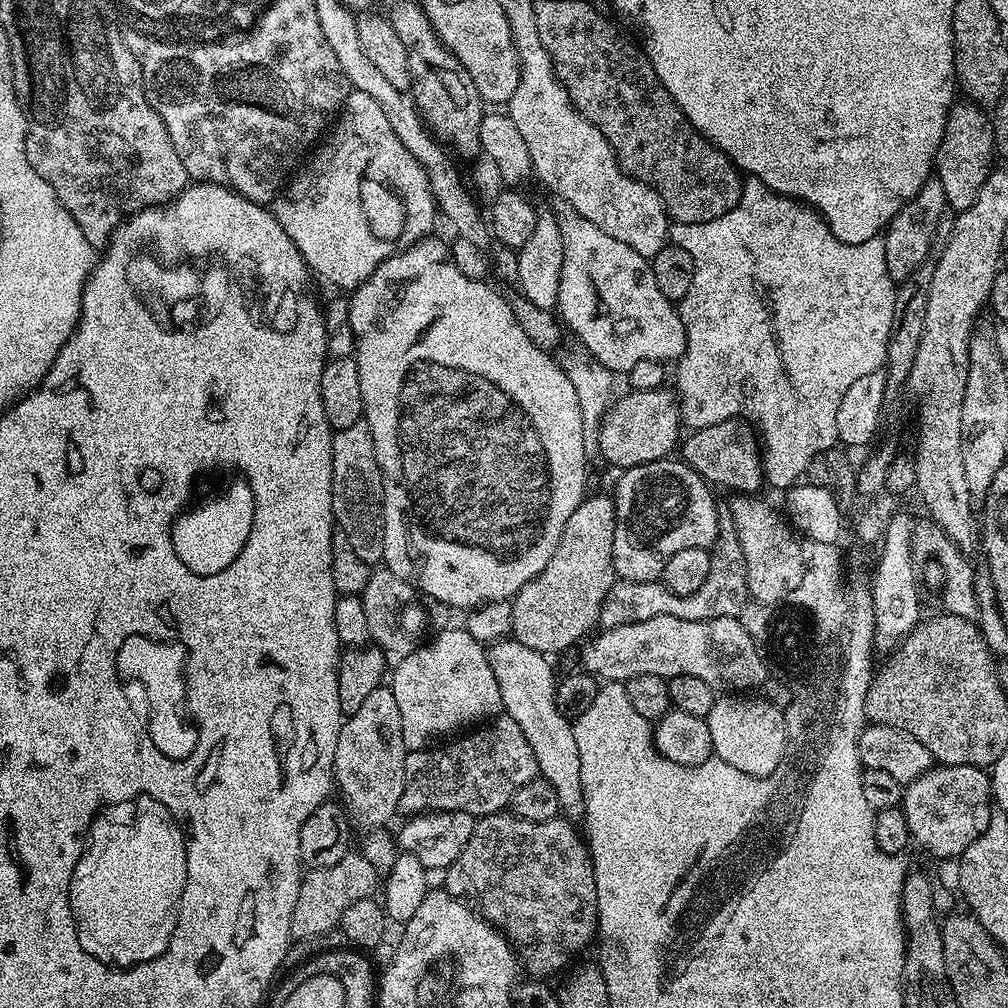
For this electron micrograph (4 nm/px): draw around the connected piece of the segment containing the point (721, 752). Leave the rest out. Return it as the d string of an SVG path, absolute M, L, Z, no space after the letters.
M724 694L717 697L710 714L705 717L713 753L748 776L766 777L773 773L785 754L788 741L786 714L763 696L754 694Z

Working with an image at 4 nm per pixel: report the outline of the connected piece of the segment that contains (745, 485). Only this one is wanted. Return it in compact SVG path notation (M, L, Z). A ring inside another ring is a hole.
M739 419L727 420L714 426L689 431L679 445L678 456L704 481L717 489L733 488L733 493L736 494L756 494L759 493L759 488L765 487L766 484L762 444L751 427L748 429L746 425L740 423L744 422Z

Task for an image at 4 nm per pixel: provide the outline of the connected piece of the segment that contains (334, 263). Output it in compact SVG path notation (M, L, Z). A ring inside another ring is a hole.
M355 90L349 91L344 100L344 106L338 113L338 119L331 125L327 136L319 145L320 153L309 162L308 169L292 185L289 183L277 195L270 205L270 211L276 217L278 226L282 226L282 230L286 230L286 238L290 238L290 242L294 242L294 246L298 246L302 258L317 277L320 275L322 279L329 280L336 288L355 290L362 282L366 282L366 278L370 278L370 274L374 274L374 270L383 260L395 256L397 252L410 247L411 244L417 244L420 240L425 239L431 233L428 231L435 226L436 220L438 221L438 209L436 199L428 188L426 170L420 165L418 158L414 158L410 154L410 150L406 150L406 146L402 146L402 142L398 142L398 134L394 134L394 130L390 130L390 121L386 119L386 114L382 114L382 106L378 106L378 102L374 102L374 98L370 98L370 94L362 94Z

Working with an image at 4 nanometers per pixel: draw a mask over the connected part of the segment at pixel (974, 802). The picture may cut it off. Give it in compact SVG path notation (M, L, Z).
M940 764L914 778L905 787L902 807L915 847L925 848L940 860L955 861L982 831L978 820L976 824L976 811L983 809L991 796L989 773L974 766Z

